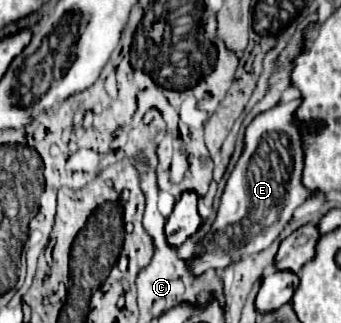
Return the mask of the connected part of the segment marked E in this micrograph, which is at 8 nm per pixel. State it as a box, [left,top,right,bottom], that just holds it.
[191,98,319,274]

